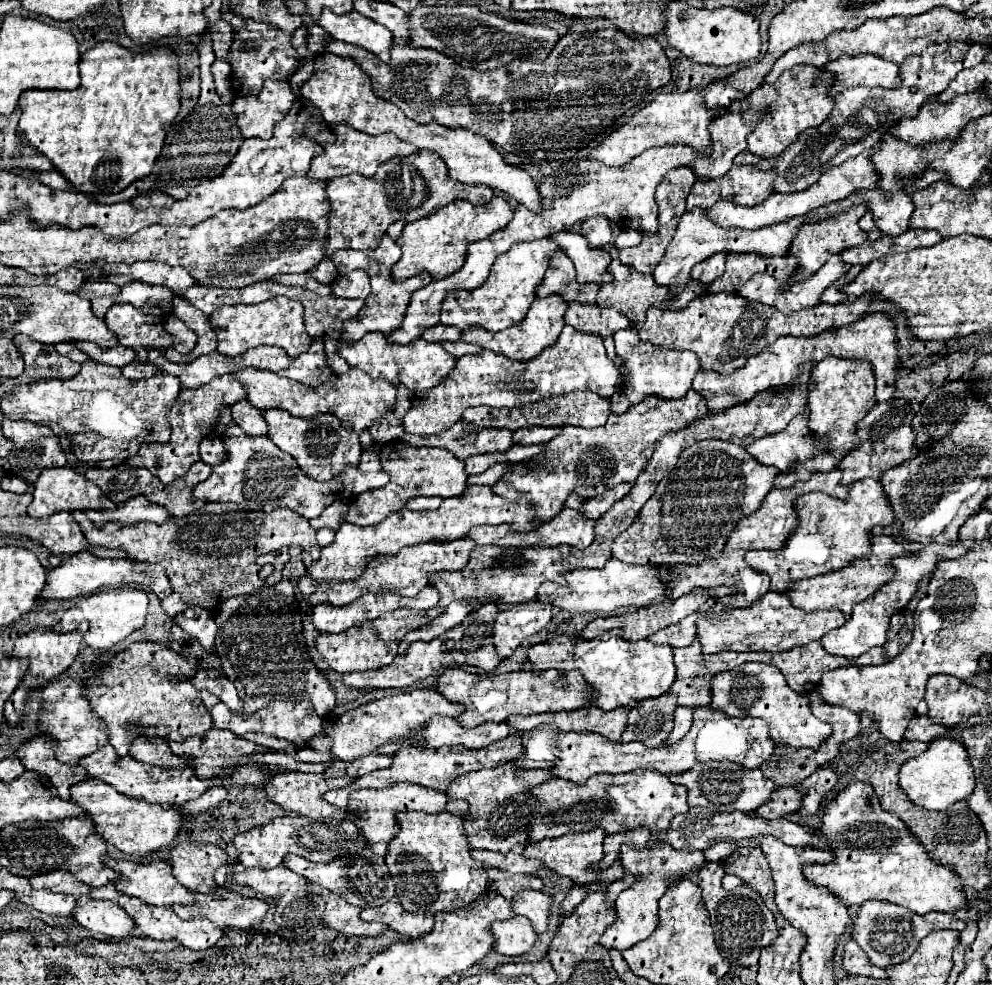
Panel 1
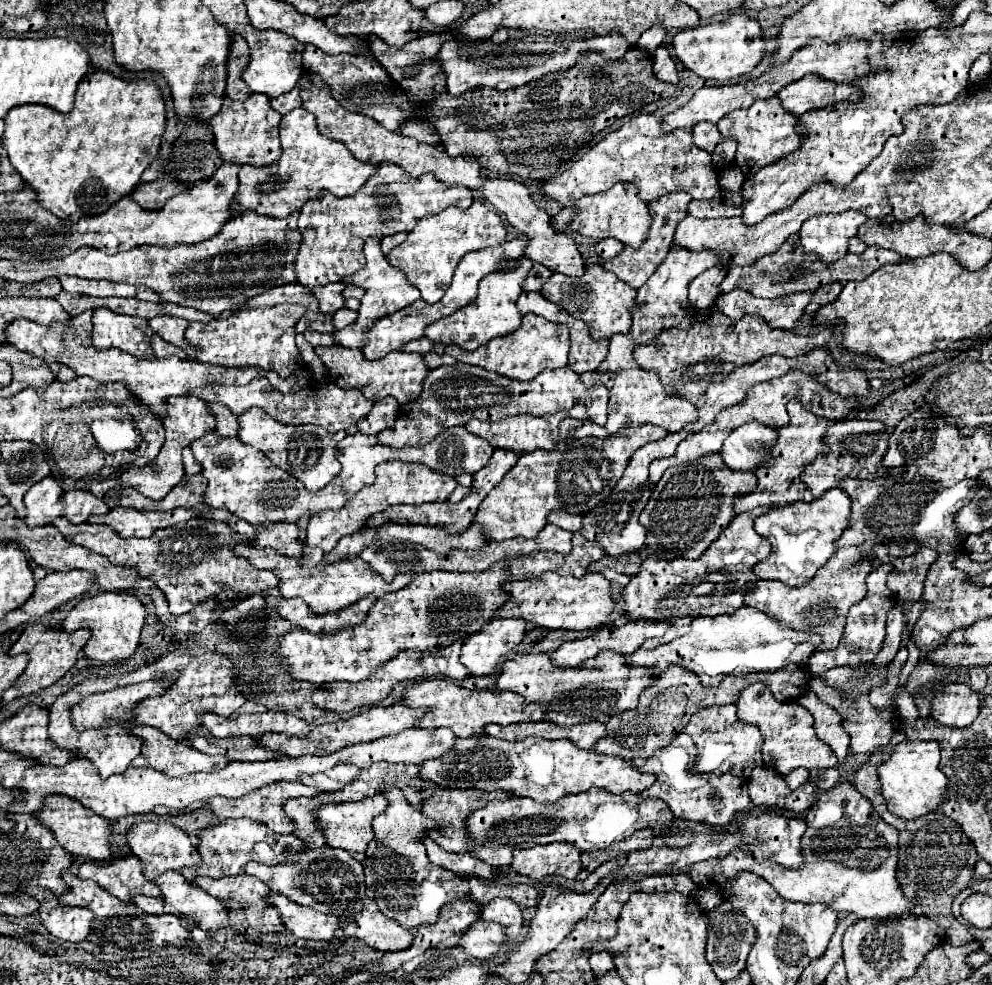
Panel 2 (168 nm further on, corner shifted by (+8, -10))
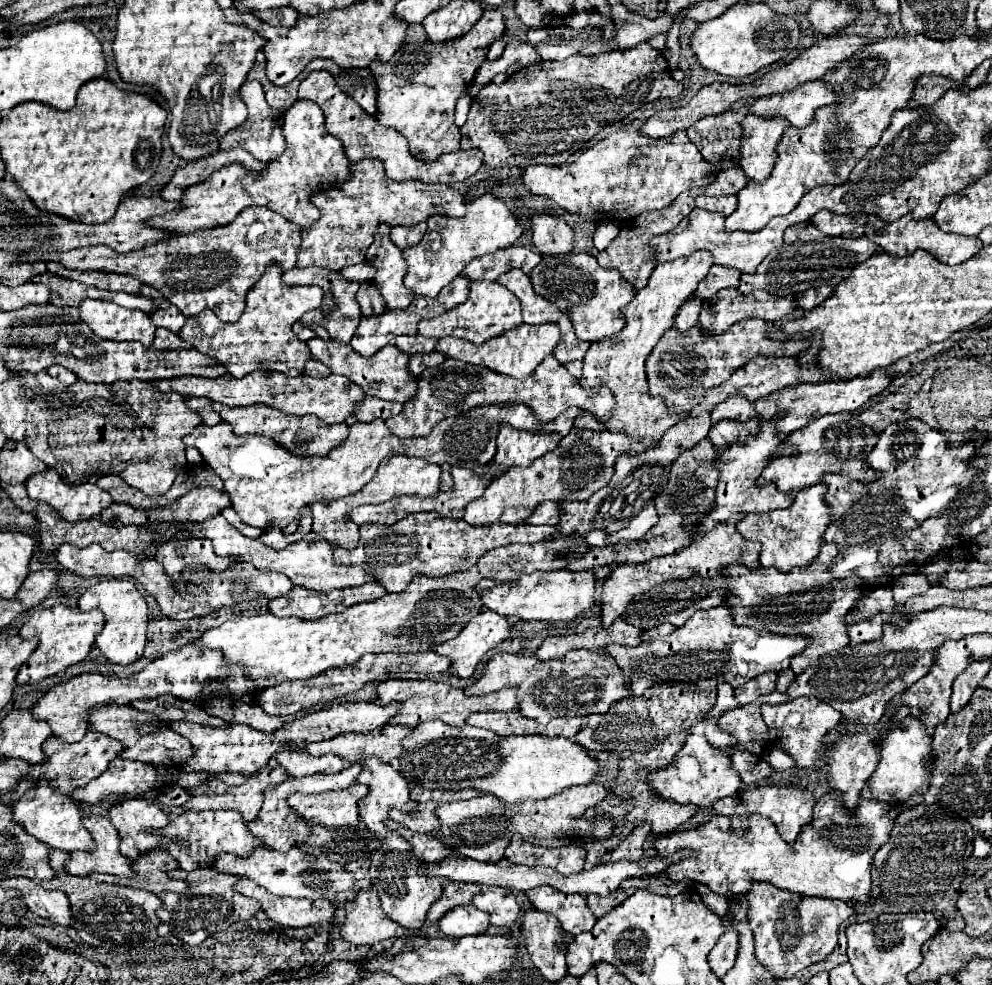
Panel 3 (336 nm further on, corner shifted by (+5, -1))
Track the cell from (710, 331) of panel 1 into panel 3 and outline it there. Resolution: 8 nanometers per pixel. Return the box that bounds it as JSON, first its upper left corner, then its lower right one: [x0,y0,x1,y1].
[647,319,811,413]

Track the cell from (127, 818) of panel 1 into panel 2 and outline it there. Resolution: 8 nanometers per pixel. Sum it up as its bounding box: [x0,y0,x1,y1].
[34,794,112,860]

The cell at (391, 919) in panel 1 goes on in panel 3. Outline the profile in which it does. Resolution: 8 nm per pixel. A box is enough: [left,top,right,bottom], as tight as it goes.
[341,889,401,945]

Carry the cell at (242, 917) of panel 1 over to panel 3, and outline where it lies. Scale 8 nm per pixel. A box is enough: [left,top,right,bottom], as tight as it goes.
[111,849,189,895]

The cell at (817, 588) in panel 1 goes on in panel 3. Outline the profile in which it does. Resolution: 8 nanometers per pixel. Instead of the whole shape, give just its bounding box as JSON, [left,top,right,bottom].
[723,543,867,663]

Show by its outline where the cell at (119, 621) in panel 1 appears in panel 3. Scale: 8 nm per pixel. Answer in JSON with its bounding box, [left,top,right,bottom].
[77,579,149,665]

